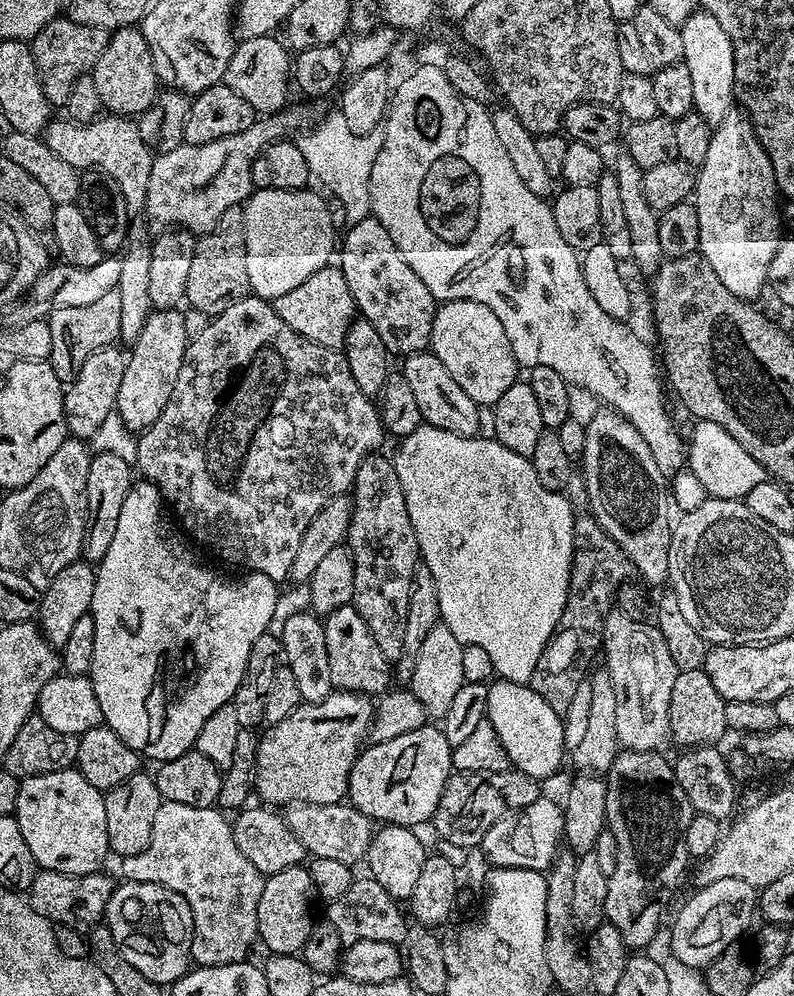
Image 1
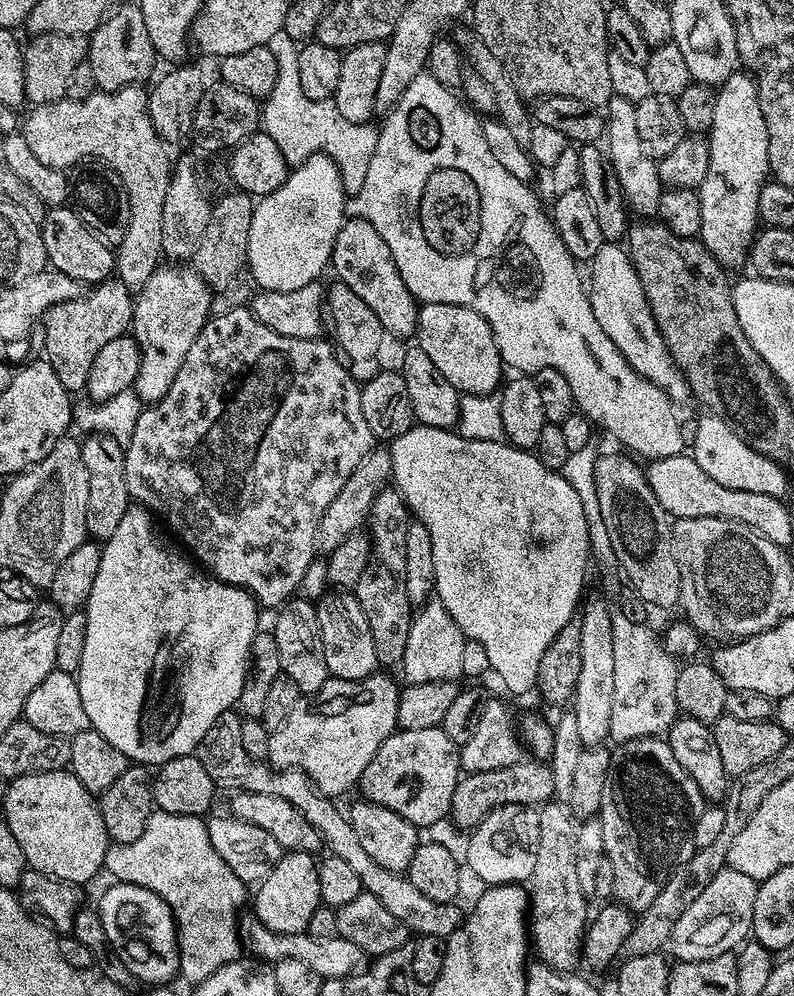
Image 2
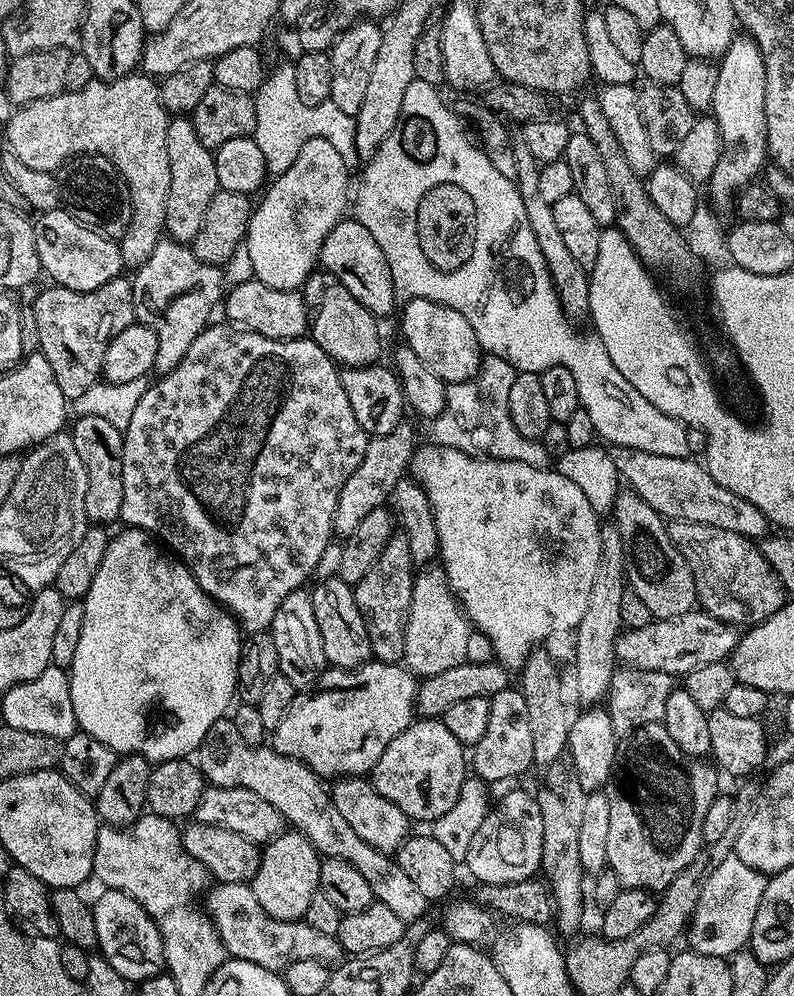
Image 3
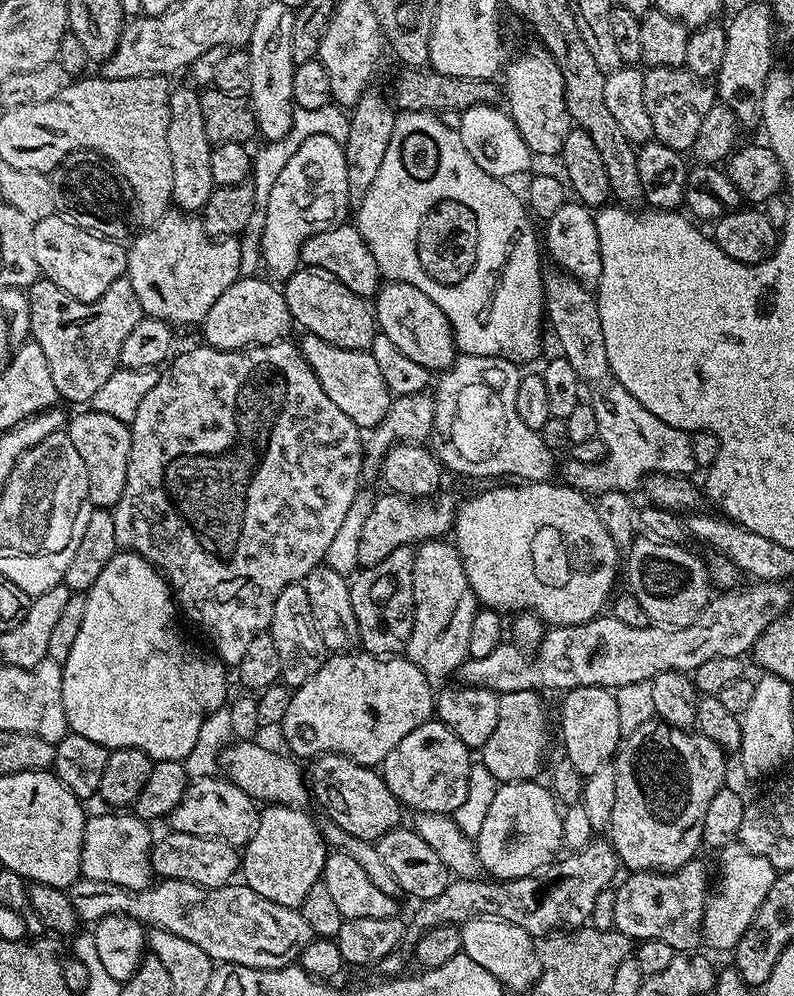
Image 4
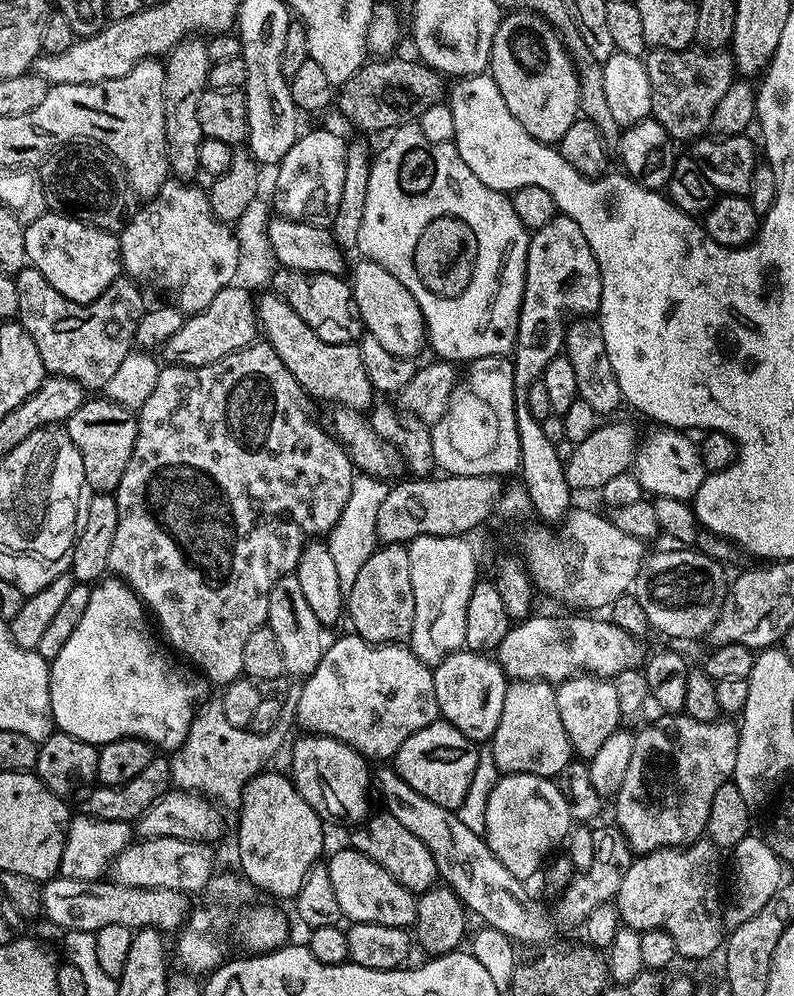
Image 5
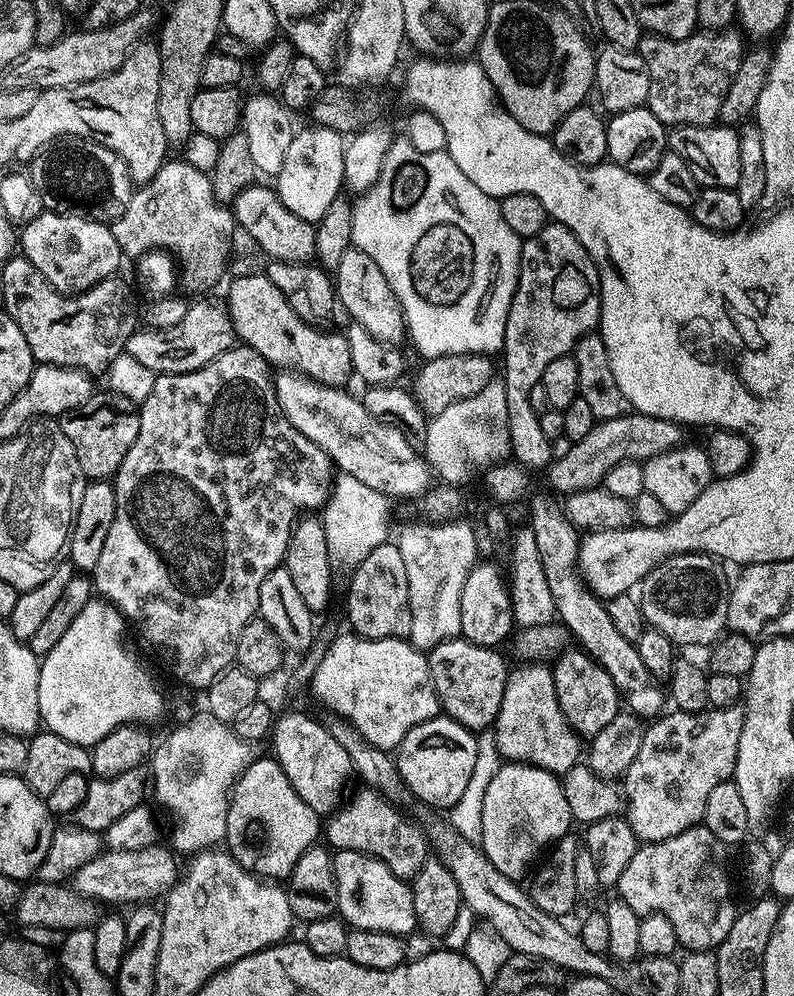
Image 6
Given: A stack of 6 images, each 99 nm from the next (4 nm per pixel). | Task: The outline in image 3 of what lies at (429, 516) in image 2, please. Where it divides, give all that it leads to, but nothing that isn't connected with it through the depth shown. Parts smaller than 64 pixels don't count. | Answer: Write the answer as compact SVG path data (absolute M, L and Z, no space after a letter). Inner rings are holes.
M428 442L425 448L417 447L410 463L411 475L426 490L430 498L430 506L434 510L434 522L438 526L438 542L440 543L439 563L442 565L448 584L464 615L468 617L475 631L486 634L490 638L490 646L494 646L494 657L509 670L520 670L528 658L529 652L552 636L571 633L582 622L582 614L586 614L586 602L590 598L590 589L594 587L594 576L602 558L602 542L600 541L601 517L587 501L582 490L564 477L559 470L551 467L535 468L526 462L517 460L496 460L483 456L474 456L458 450L447 448L442 444Z

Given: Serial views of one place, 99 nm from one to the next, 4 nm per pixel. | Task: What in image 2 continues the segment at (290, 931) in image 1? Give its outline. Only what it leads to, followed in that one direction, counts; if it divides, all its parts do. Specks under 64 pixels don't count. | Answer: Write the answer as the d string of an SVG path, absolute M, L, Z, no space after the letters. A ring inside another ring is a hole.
M288 850L281 856L280 861L272 867L270 874L266 874L266 878L259 881L258 887L255 889L257 892L254 915L269 930L278 934L298 934L299 932L308 931L308 923L310 922L311 916L314 915L314 910L318 910L322 906L320 891L318 890L317 863L317 857L311 852L294 852Z

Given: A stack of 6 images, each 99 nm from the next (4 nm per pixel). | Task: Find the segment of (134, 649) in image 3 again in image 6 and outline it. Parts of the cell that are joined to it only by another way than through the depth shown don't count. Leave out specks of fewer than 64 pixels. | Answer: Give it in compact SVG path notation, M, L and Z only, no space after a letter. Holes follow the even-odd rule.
M93 598L74 618L70 630L43 656L40 662L40 677L38 678L38 706L40 719L47 731L66 738L66 742L91 746L106 738L110 730L123 724L148 722L164 708L164 700L156 689L156 684L144 673L144 668L124 649L125 621L121 613L116 611L103 599Z

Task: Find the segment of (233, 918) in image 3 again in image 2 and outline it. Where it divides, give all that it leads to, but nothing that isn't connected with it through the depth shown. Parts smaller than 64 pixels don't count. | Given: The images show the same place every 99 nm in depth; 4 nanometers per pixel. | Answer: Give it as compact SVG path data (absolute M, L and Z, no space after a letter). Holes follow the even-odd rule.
M254 914L241 915L238 921L238 931L241 945L247 951L249 948L258 959L275 962L282 958L298 958L298 962L306 962L306 966L310 966L310 970L318 970L318 974L322 978L329 980L355 976L366 964L366 953L358 946L354 946L354 942L341 936L314 938L309 936L307 932L278 934L269 930Z

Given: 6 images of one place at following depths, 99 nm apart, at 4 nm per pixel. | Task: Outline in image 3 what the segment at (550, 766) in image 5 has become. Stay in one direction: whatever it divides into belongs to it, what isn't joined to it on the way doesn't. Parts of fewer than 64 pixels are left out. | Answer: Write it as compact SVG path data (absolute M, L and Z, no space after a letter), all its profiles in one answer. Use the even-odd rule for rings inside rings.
M509 686L490 697L490 723L486 725L486 734L470 752L470 768L485 782L492 780L512 780L533 767L533 735L530 732L530 717L526 698L521 689Z

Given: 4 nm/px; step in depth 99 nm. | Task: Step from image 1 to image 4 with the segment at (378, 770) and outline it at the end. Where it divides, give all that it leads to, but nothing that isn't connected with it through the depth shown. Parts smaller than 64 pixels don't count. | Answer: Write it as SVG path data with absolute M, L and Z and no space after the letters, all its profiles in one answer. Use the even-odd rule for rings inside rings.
M433 718L418 726L384 759L382 775L386 786L405 809L416 812L454 814L466 798L466 786L474 763L470 749L444 724Z

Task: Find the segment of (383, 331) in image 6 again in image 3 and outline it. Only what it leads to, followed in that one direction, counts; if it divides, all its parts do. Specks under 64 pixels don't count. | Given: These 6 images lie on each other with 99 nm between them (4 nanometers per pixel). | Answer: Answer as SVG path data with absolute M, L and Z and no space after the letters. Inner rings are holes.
M411 297L406 303L402 314L405 345L447 385L474 378L482 363L482 349L468 319L458 314L458 310L450 310L450 306L442 306L428 297Z

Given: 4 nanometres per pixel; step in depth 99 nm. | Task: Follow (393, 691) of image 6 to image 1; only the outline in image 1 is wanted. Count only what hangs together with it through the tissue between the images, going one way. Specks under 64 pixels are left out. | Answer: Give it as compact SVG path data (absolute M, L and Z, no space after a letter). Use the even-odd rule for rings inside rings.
M334 690L326 698L322 698L322 702L314 702L313 704L301 703L286 718L282 718L282 722L271 725L267 729L265 736L259 737L256 746L256 783L254 785L255 795L261 796L263 803L268 806L287 806L290 804L338 804L341 803L348 795L348 779L350 778L350 770L352 764L356 761L357 756L362 751L362 743L368 735L368 725L372 722L372 714L374 704L369 697L362 692L345 692L343 690Z

